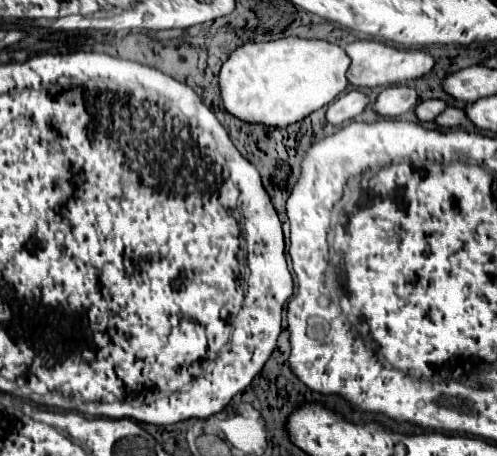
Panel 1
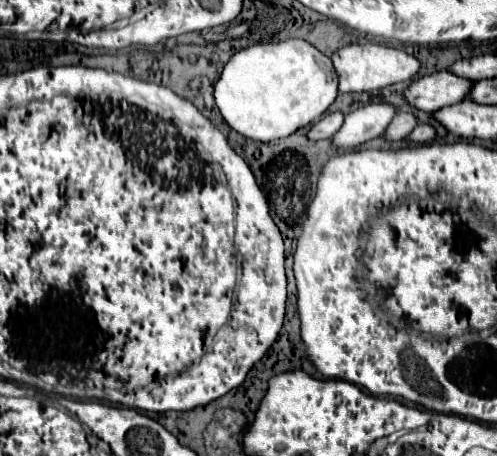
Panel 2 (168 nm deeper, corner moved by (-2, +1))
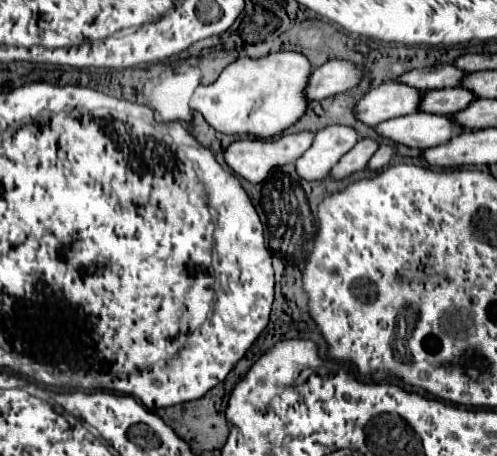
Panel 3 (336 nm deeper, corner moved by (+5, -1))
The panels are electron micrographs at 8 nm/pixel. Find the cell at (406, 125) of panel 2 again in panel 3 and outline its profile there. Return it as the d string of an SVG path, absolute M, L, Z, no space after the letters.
M361 139L349 153L345 153L341 157L341 161L329 171L329 177L333 181L341 181L341 179L347 179L351 177L353 173L365 169L367 161L371 159L371 155L377 151L379 143L373 141L373 139Z

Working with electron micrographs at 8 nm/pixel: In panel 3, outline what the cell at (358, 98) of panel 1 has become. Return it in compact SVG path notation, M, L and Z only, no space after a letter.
M303 131L303 133L285 133L277 139L255 139L255 137L247 137L247 139L237 139L233 141L225 153L223 159L227 163L227 167L241 179L249 181L249 183L261 183L265 181L275 169L287 165L287 163L295 163L305 149L309 149L309 145L313 143L315 133L311 131Z

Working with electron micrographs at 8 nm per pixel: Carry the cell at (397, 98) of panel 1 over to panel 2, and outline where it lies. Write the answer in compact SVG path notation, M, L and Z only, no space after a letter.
M374 101L348 113L344 125L334 137L336 149L352 149L364 141L382 135L394 115L396 115L396 107L386 101Z

